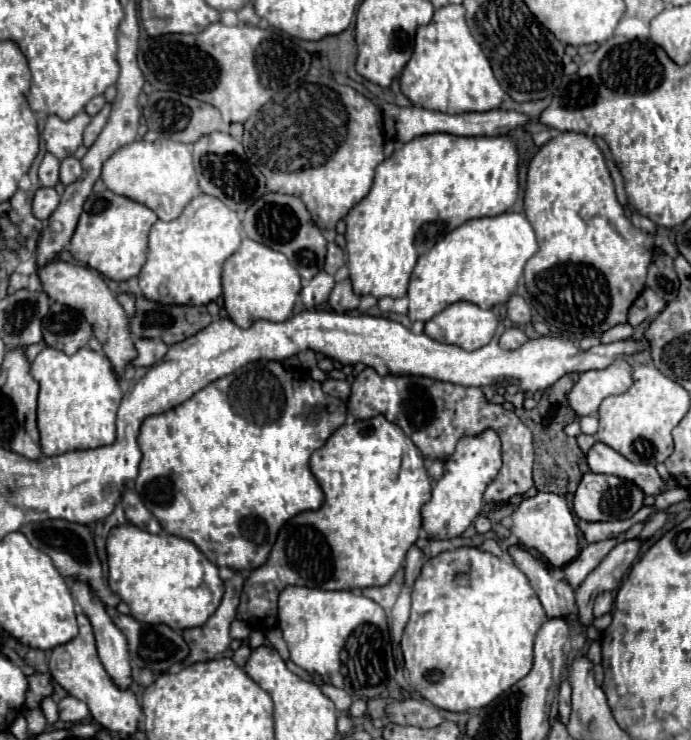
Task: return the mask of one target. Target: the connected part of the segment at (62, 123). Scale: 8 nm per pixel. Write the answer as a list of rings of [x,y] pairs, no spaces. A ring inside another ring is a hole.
[[[80,112],[78,116],[70,120],[48,116],[44,132],[42,132],[46,150],[60,160],[64,160],[66,156],[74,156],[76,148],[82,144],[82,132],[88,122],[90,122],[90,116],[86,112]]]

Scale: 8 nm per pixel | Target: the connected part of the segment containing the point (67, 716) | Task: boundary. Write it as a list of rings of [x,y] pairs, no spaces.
[[[66,696],[64,700],[60,700],[58,708],[60,708],[60,720],[62,722],[82,722],[90,716],[88,706],[82,700],[72,698],[72,696]]]

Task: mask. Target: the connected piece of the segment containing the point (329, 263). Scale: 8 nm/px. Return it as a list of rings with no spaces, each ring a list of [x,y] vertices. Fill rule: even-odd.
[[[334,242],[328,244],[328,256],[326,256],[324,270],[330,272],[330,274],[336,274],[336,270],[342,268],[342,266],[344,266],[344,252]]]

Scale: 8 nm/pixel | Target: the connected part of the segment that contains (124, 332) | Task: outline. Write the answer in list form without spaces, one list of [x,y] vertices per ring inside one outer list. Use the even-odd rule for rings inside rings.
[[[60,258],[52,260],[50,264],[38,266],[36,276],[40,278],[42,290],[54,302],[66,304],[66,306],[70,306],[70,308],[74,308],[74,310],[78,310],[86,316],[86,320],[90,322],[90,326],[94,330],[94,336],[104,346],[104,354],[110,358],[116,374],[122,374],[124,368],[128,368],[130,360],[136,356],[136,350],[134,350],[134,344],[130,340],[128,316],[126,316],[124,308],[118,304],[116,296],[106,286],[106,282],[102,280],[102,276],[98,272],[94,272],[92,268],[78,266],[78,264],[72,264],[72,262],[64,262]]]

